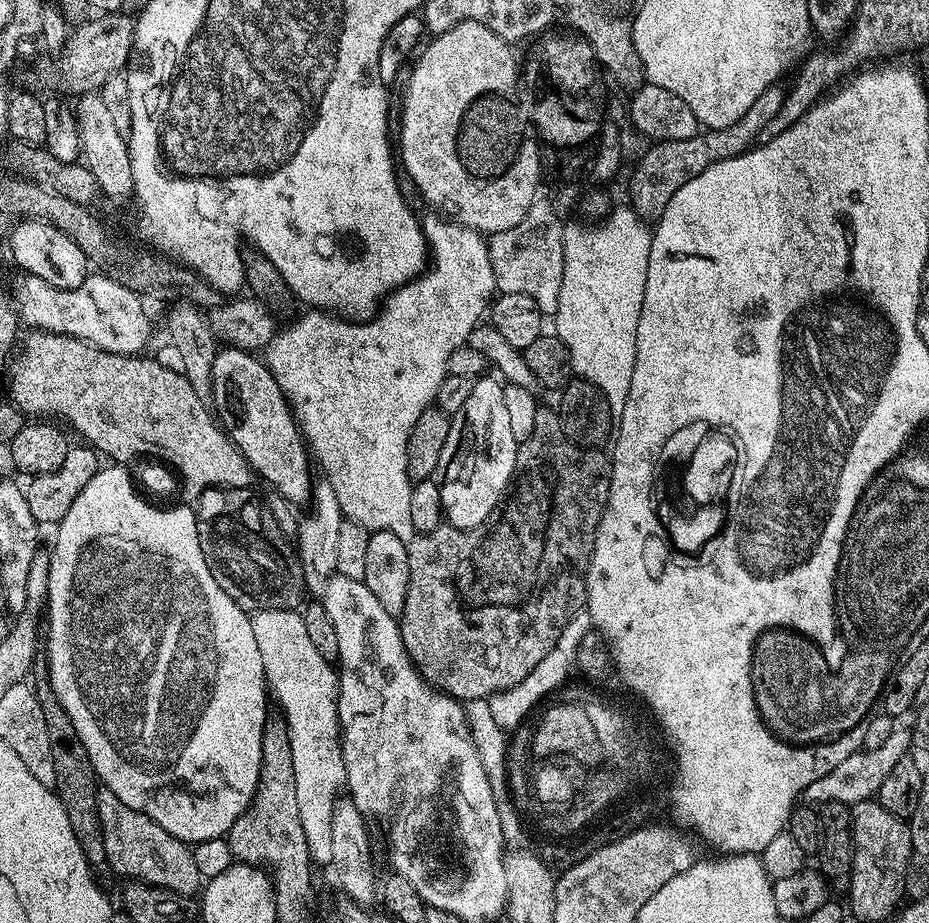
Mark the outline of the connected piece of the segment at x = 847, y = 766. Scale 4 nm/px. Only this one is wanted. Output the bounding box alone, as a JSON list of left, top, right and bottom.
[802,726,913,806]

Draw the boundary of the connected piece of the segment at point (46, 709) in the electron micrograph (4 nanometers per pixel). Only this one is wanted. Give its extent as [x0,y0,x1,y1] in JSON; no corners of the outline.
[30,649,109,878]

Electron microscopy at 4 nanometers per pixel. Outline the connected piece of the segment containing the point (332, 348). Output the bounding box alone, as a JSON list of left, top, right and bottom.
[262,215,497,542]

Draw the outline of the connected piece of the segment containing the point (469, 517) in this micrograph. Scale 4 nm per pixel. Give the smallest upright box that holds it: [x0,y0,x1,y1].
[438,378,518,528]

